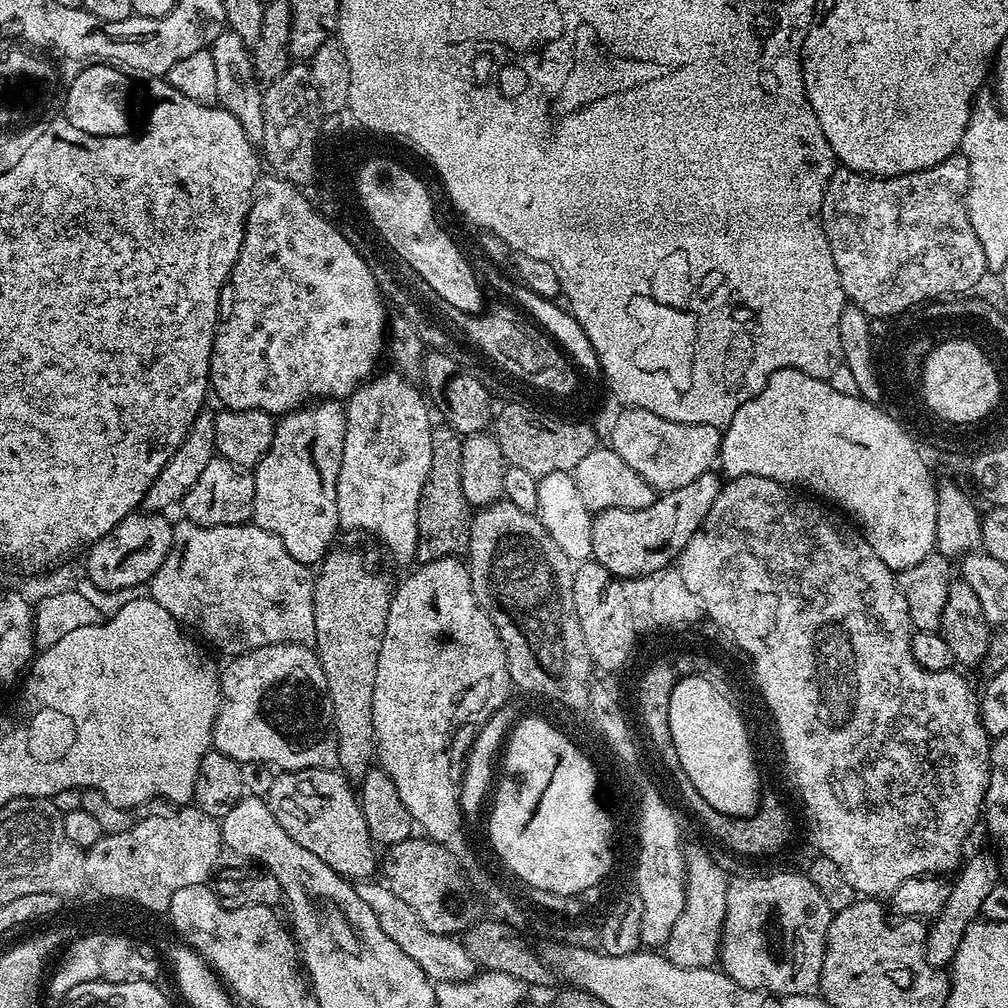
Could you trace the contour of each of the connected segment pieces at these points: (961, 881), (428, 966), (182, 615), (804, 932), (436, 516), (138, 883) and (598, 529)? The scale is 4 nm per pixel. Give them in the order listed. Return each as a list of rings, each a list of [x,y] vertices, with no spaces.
[[[976,852],[969,860],[967,857],[963,861],[962,867],[955,873],[956,880],[951,881],[952,889],[950,898],[946,898],[946,906],[942,906],[942,910],[927,925],[928,937],[924,943],[924,953],[926,962],[930,962],[934,969],[944,970],[951,965],[952,959],[958,954],[962,934],[966,934],[968,927],[976,923],[982,910],[982,902],[988,897],[990,890],[994,890],[994,886],[1001,883],[997,857],[989,852]]]
[[[360,882],[355,885],[358,898],[362,898],[362,902],[366,902],[366,906],[370,906],[370,910],[374,910],[374,914],[378,918],[378,926],[382,926],[386,938],[390,938],[390,942],[394,942],[398,946],[398,950],[402,950],[402,954],[406,954],[406,958],[418,962],[418,966],[427,974],[429,980],[436,984],[466,982],[477,975],[478,966],[474,962],[474,958],[470,958],[463,939],[456,936],[434,934],[430,930],[426,930],[426,926],[422,926],[422,922],[416,917],[414,910],[410,910],[410,906],[406,906],[406,902],[402,902],[402,898],[398,898],[398,894],[394,894],[394,890],[390,890],[388,885],[383,882],[372,883],[376,882]]]
[[[180,518],[180,521],[177,519],[172,526],[172,545],[162,562],[162,566],[158,566],[158,570],[151,578],[151,588],[150,599],[158,602],[158,606],[162,606],[162,610],[166,610],[166,614],[173,616],[182,626],[187,626],[189,629],[197,628],[218,651],[225,652],[225,657],[239,656],[241,652],[249,652],[255,648],[270,646],[271,644],[315,645],[313,569],[309,565],[290,558],[286,546],[282,546],[282,538],[278,538],[274,534],[262,530],[254,522],[231,524],[230,526],[202,526],[201,524],[195,524],[194,521],[187,518]]]
[[[750,874],[745,875],[742,880],[733,879],[728,886],[726,894],[726,918],[724,919],[724,929],[720,935],[720,954],[718,957],[719,967],[725,976],[729,976],[738,986],[743,988],[755,988],[761,992],[766,992],[774,996],[811,996],[820,987],[820,975],[822,974],[822,958],[826,950],[826,934],[832,921],[834,913],[830,906],[826,906],[826,901],[822,899],[822,894],[818,894],[818,889],[811,884],[799,880],[795,876],[776,876],[776,879],[754,880]]]
[[[444,422],[432,429],[432,457],[430,474],[426,486],[422,486],[422,498],[418,502],[418,546],[416,560],[427,562],[446,558],[459,557],[468,551],[470,526],[474,509],[469,504],[466,494],[462,494],[462,446],[464,441],[460,433],[455,432]]]
[[[195,806],[177,807],[169,816],[147,816],[137,820],[134,826],[130,826],[130,830],[122,830],[122,834],[106,834],[94,842],[94,846],[84,852],[84,861],[91,881],[103,892],[131,897],[141,901],[152,914],[158,914],[168,909],[170,898],[174,898],[182,886],[194,886],[213,879],[212,871],[220,860],[224,840],[221,821]]]
[[[711,471],[694,478],[687,486],[678,486],[678,490],[657,495],[655,502],[642,510],[595,513],[592,559],[625,582],[631,582],[635,576],[655,577],[679,557],[686,542],[690,542],[702,522],[706,522],[706,514],[710,514],[710,506],[714,506],[714,498],[718,498],[721,487],[721,477]]]

